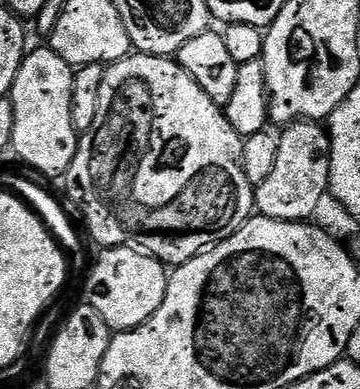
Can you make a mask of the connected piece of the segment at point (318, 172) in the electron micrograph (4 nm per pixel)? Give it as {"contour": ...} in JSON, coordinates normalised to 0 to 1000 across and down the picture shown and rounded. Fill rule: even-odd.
{"contour":[[[842,311],[836,316],[803,319],[778,344],[778,383],[767,393],[767,427],[756,432],[756,447],[733,465],[733,476],[706,483],[706,527],[714,550],[744,558],[747,563],[775,563],[781,573],[836,573],[858,566],[858,553],[872,553],[883,542],[883,530],[894,522],[894,509],[908,509],[917,486],[917,342],[892,314]]]}

